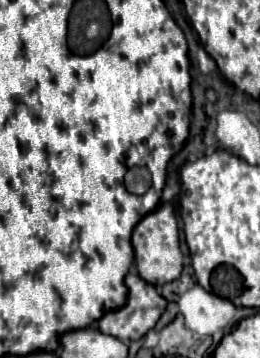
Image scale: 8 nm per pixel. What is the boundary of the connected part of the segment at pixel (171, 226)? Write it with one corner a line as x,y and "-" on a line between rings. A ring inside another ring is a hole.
160,204
154,212
150,212
148,216
144,216
138,226
134,228
134,234
132,234
132,246
134,246
134,262
136,262
136,268
138,268
138,274
162,288
164,284
176,280
182,272
182,252
180,252
180,236
178,236
178,222
176,222
176,216
174,216
174,206
172,204

